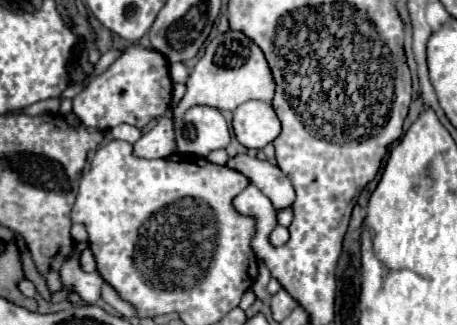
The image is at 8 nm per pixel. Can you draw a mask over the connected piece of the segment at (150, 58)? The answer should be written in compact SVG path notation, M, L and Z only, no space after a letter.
M130 45L122 55L96 79L92 79L82 93L74 97L74 113L82 125L108 131L116 125L128 123L144 129L152 119L164 117L172 103L172 79L168 75L168 61L154 49Z

